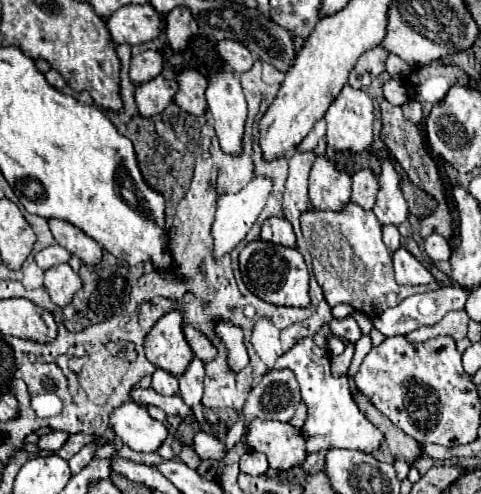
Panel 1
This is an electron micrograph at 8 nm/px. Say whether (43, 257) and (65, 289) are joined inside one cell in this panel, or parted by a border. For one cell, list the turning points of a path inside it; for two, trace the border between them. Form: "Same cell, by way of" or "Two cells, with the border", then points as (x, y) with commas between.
Two cells, with the border (45, 271), (48, 271), (50, 268), (53, 268), (54, 266), (59, 266), (60, 264), (68, 263)

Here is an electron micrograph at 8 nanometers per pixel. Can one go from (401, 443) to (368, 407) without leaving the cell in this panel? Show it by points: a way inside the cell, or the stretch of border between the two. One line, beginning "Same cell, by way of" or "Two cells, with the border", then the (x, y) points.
Same cell, by way of (387, 426)

